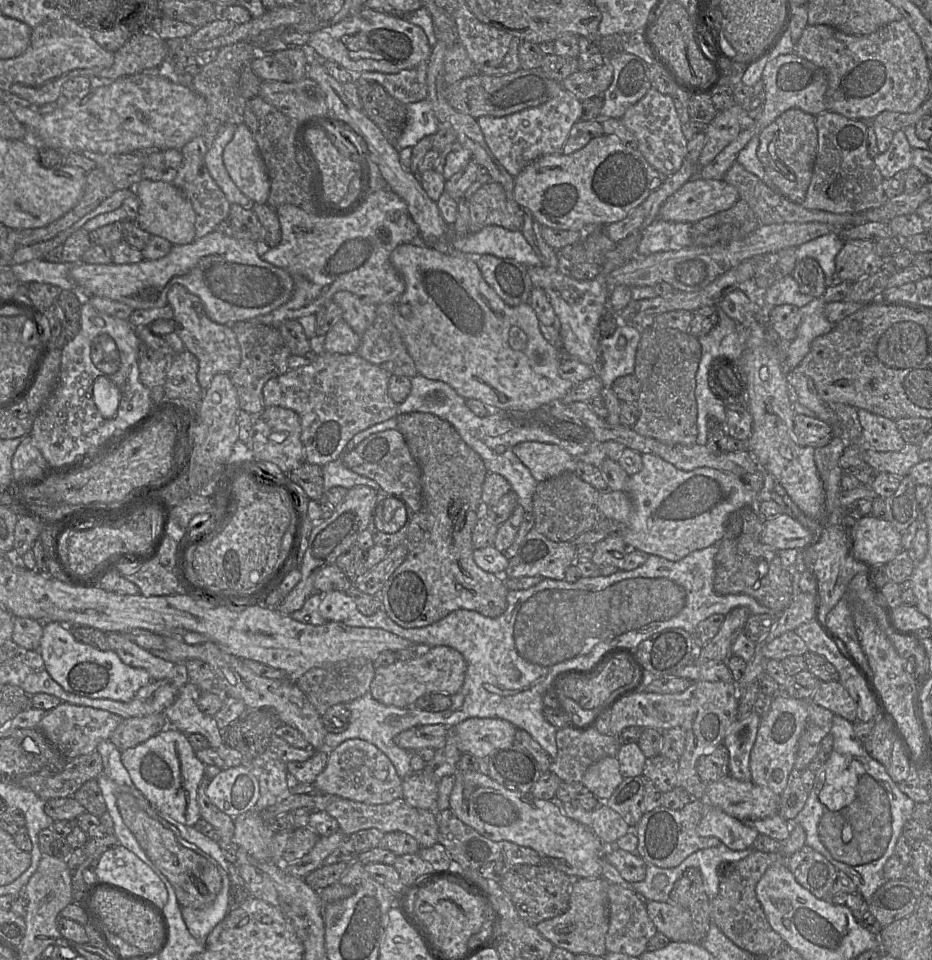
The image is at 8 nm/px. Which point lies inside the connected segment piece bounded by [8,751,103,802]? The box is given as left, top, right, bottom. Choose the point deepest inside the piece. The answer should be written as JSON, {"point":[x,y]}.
{"point":[77,771]}

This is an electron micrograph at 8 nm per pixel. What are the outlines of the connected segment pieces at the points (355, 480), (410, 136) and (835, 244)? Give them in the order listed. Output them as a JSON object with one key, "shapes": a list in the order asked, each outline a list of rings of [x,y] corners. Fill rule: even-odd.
{"shapes":[[[[343,456],[322,466],[322,472],[324,494],[335,486],[350,489],[357,485],[365,485],[377,492],[382,491],[374,480],[361,476],[347,468],[343,462]]],[[[427,99],[405,105],[407,110],[407,126],[398,140],[394,143],[397,151],[413,148],[423,137],[436,134],[438,122]]],[[[837,231],[830,232],[798,246],[796,260],[813,258],[819,263],[824,275],[831,276],[835,274],[835,257],[843,243]]]]}

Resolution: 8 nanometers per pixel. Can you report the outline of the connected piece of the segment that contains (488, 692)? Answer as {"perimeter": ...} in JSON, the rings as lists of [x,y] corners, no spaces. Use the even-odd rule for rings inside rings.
{"perimeter":[[[711,545],[709,547],[705,547],[699,550],[695,550],[689,553],[687,556],[678,560],[676,562],[669,561],[663,557],[656,556],[656,555],[649,555],[646,561],[638,566],[637,568],[629,571],[619,570],[609,576],[596,576],[596,577],[581,577],[576,582],[570,583],[567,582],[565,579],[563,580],[553,580],[544,578],[538,584],[526,589],[526,590],[508,590],[507,592],[507,607],[505,611],[498,617],[490,618],[486,617],[476,611],[467,610],[467,609],[458,609],[450,612],[447,616],[440,619],[439,621],[432,623],[427,626],[419,627],[419,628],[404,628],[395,623],[385,612],[383,608],[380,608],[377,612],[372,615],[364,615],[358,610],[344,619],[344,623],[348,626],[355,626],[355,627],[368,627],[368,628],[381,628],[386,631],[392,632],[400,637],[408,639],[412,643],[424,647],[435,647],[435,646],[449,646],[457,651],[459,651],[466,663],[467,663],[467,670],[465,674],[464,683],[459,690],[458,693],[451,696],[452,698],[452,705],[445,711],[442,712],[430,712],[427,710],[420,710],[415,708],[414,706],[406,707],[406,708],[398,708],[394,706],[386,706],[377,700],[375,700],[370,692],[366,693],[364,696],[355,699],[354,701],[348,703],[348,708],[351,711],[350,723],[348,728],[342,733],[330,733],[327,732],[325,736],[325,748],[327,750],[334,749],[338,747],[340,744],[347,740],[352,739],[360,739],[366,741],[374,746],[376,746],[381,752],[383,752],[393,764],[397,775],[403,779],[411,772],[410,767],[410,757],[411,752],[404,750],[398,747],[395,743],[395,737],[400,734],[401,732],[407,731],[409,729],[424,726],[424,725],[435,725],[435,724],[442,724],[446,727],[454,728],[459,723],[470,719],[470,718],[490,718],[490,719],[502,719],[510,722],[513,724],[517,729],[521,729],[529,733],[537,742],[538,744],[548,753],[551,759],[554,759],[557,755],[557,745],[556,745],[556,733],[558,728],[550,724],[543,715],[544,703],[543,697],[545,693],[551,688],[552,690],[555,688],[557,680],[562,676],[564,673],[577,670],[577,671],[587,671],[592,669],[597,665],[600,661],[601,657],[612,647],[614,646],[625,646],[636,649],[636,647],[647,638],[651,637],[652,635],[659,633],[663,630],[668,628],[681,628],[688,633],[692,633],[698,624],[703,620],[707,619],[713,614],[721,614],[726,616],[731,610],[736,607],[747,607],[751,614],[771,614],[774,617],[777,617],[779,614],[774,613],[771,609],[767,608],[766,606],[760,604],[756,599],[751,596],[739,594],[739,595],[719,595],[714,591],[714,578],[715,578],[715,562],[714,558],[718,552],[717,545]]]}

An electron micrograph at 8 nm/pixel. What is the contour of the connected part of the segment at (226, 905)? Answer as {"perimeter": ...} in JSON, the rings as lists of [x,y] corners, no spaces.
{"perimeter":[[[157,811],[159,822],[167,829],[171,830],[178,841],[186,848],[194,851],[198,855],[210,862],[220,873],[222,878],[222,889],[216,899],[208,907],[203,909],[193,909],[181,907],[181,912],[186,926],[191,935],[200,942],[205,942],[212,930],[222,922],[230,912],[230,881],[227,871],[209,854],[205,853],[194,844],[188,844],[179,835],[179,829],[168,820],[163,818]]]}

